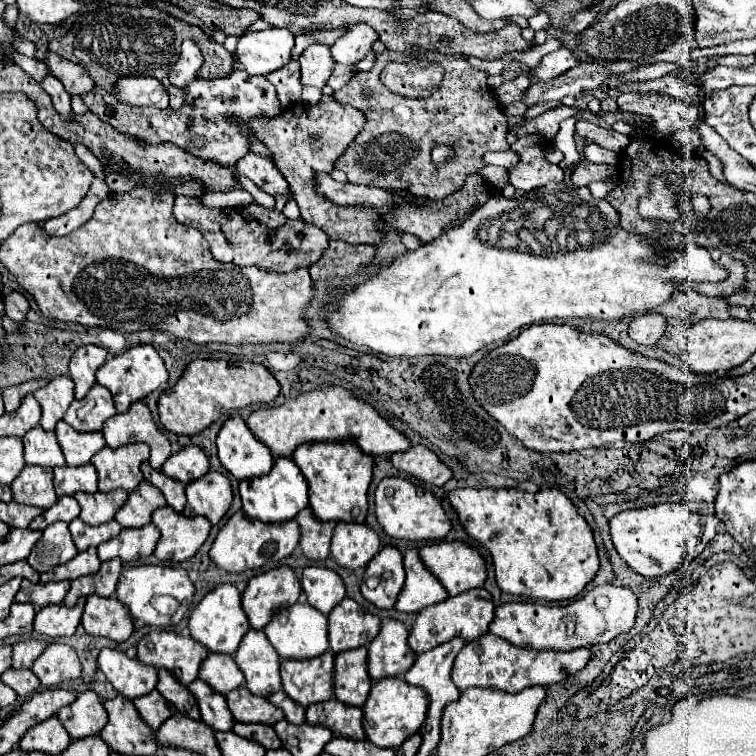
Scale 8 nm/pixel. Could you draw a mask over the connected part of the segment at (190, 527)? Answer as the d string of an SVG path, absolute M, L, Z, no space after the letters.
M161 507L153 513L153 525L161 531L161 539L153 555L167 565L191 559L205 543L211 529L205 517L185 517L181 513L173 513L169 507Z

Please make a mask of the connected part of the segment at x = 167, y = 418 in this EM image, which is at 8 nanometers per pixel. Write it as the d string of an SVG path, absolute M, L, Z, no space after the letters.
M197 359L187 365L175 387L165 391L159 399L159 419L165 431L175 435L197 435L211 427L221 415L231 409L249 405L269 405L279 395L277 379L257 363L229 365L225 361Z

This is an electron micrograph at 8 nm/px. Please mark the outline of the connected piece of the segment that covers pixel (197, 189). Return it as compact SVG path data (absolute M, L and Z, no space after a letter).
M185 181L181 185L175 187L177 195L189 195L189 197L201 197L203 195L203 187L197 181Z

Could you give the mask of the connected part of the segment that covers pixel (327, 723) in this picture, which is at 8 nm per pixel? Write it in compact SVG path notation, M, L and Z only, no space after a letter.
M331 697L329 701L307 707L305 723L323 725L323 727L329 727L339 737L363 741L365 731L363 731L361 719L363 719L363 711L359 707L343 705L335 697Z

